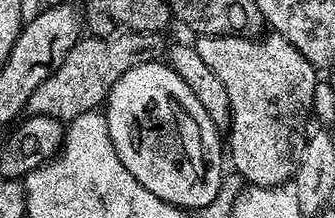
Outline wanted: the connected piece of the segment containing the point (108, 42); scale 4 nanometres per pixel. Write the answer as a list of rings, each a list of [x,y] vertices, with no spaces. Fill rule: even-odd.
[[[120,32],[106,38],[93,35],[81,38],[56,71],[30,95],[26,113],[70,122],[83,113],[98,109],[125,70],[158,61],[164,55],[163,38],[158,32]]]

